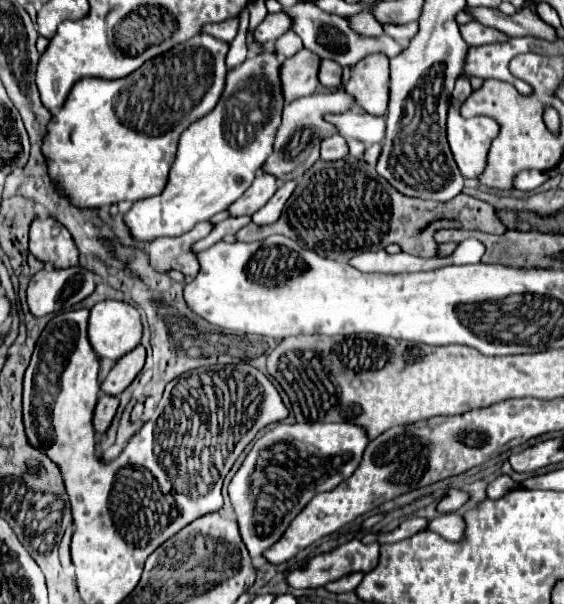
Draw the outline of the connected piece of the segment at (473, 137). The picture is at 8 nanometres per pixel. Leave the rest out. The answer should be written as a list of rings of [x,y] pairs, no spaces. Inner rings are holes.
[[[448,114],[448,142],[464,178],[480,178],[480,174],[486,168],[486,156],[488,156],[492,138],[498,134],[498,128],[490,128],[490,118],[482,118],[480,134],[472,134],[472,132],[474,132],[474,120],[466,120],[460,114]]]

